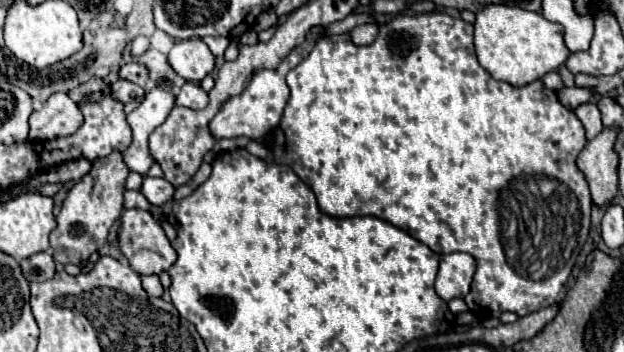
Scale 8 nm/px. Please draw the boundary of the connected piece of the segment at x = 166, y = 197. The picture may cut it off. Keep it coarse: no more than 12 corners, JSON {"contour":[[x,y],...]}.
{"contour":[[165,178],[143,180],[141,194],[151,204],[173,200],[175,188]]}

